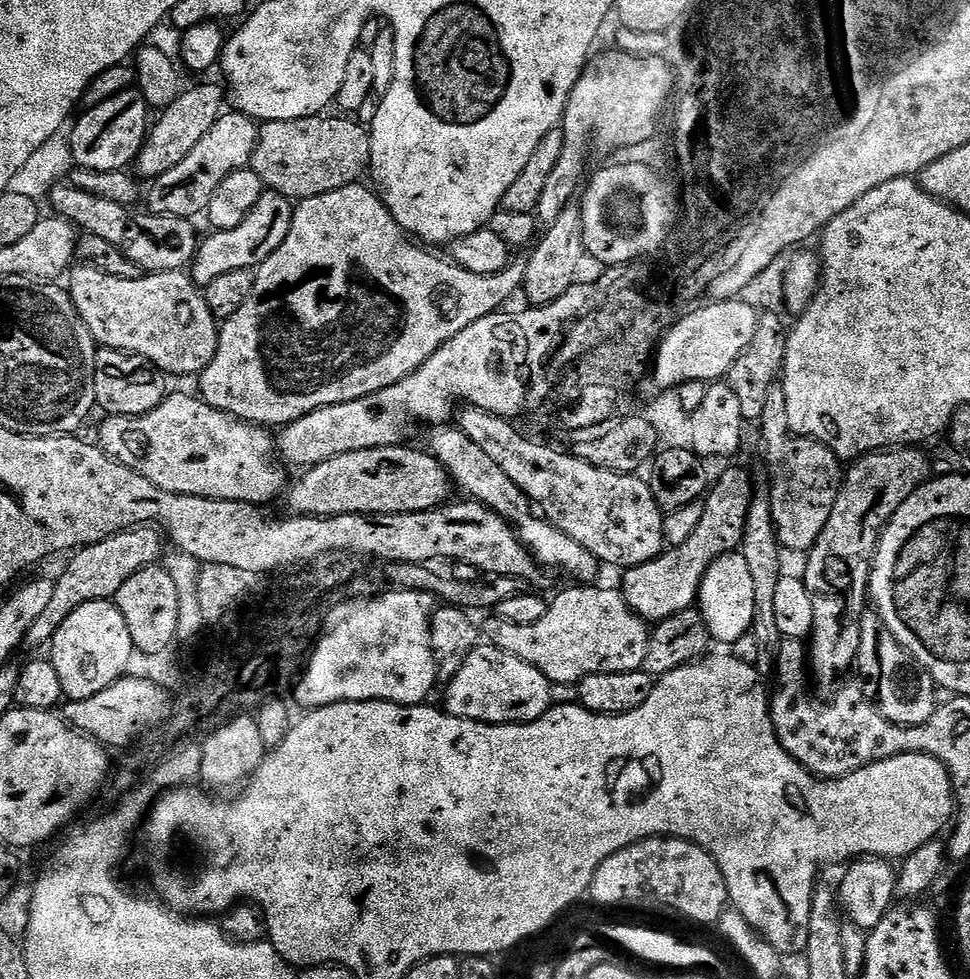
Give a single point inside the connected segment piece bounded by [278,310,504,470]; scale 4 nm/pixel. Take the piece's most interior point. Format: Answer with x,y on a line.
427,395

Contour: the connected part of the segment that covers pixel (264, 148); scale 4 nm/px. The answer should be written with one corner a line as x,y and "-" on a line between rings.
313,114
293,120
265,120
259,125
260,137
256,143
250,167
258,174
258,178
264,183
267,191
277,192
293,202
299,202
314,198
318,194
330,194
330,190
355,184
361,179
360,175
363,172
365,175
369,171
372,163
373,133
369,129
367,132
356,118
336,116

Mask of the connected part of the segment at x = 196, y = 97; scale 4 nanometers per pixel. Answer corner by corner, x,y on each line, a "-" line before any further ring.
196,84
193,88
185,87
180,97
157,115
160,116
157,120
155,117
140,155
134,161
135,167
140,167
139,175
155,178
166,174
166,170
170,170
173,166
178,166
178,162
182,162
182,158
186,158
186,154
190,154
190,150
198,146
198,141
210,131
210,126
218,122
218,118
226,108
224,100
226,104
226,92
221,85
220,88
216,84

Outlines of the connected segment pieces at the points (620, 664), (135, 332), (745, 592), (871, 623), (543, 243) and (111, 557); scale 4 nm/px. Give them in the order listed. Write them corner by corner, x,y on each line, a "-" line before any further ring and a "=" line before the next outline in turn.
575,586
560,592
549,603
546,615
539,622
530,622
530,626
519,625
518,622
506,622
499,618
491,618
482,624
482,632
487,643
501,648
506,654
514,654
514,658
522,658
530,666
542,670
549,684
579,684
587,676
594,674
614,674
615,672
638,672
644,667
648,637
649,621
644,620
633,610
624,597
623,591
612,588
596,588
597,586
=
77,263
67,273
67,280
66,291
97,345
146,358
172,378
195,377
218,350
218,321
187,271
153,272
131,280
=
739,551
727,552
720,556
706,570
700,587
698,607
713,641
719,644
736,644
752,631
754,622
754,581
750,565
=
875,610
865,611
860,620
860,654
858,668
868,675
866,691
869,700
886,719
895,724
924,724
936,713
938,705
935,702
938,687
932,675
920,665
890,634
890,630
882,622
=
573,199
562,210
556,221
547,225
548,232
535,241
531,249
532,256
527,257
528,265
524,275
524,287
522,296
528,299
529,305
543,305
554,302
570,289
570,286
577,283
580,272
580,263
586,260
584,251
584,235
582,234
582,218
580,203
=
141,526
138,528
128,528
124,532
114,534
97,544
88,544
79,549
71,557
72,561
64,568
64,573
56,580
54,590
54,602
42,610
42,615
34,621
34,626
30,626
28,631
27,647
40,648
49,643
52,635
78,610
78,606
86,606
86,602
98,602
99,600
112,600
122,590
122,582
130,578
138,570
153,567
163,550
165,541
161,533
152,526

